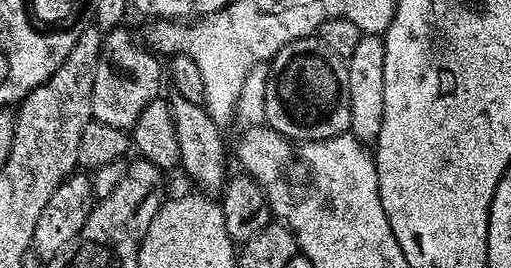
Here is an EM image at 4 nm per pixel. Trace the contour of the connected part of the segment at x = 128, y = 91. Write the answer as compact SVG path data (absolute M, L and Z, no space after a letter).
M122 24L104 35L99 68L95 68L95 84L91 88L91 108L96 121L129 132L147 104L162 93L163 62L152 49L141 47L127 27Z

